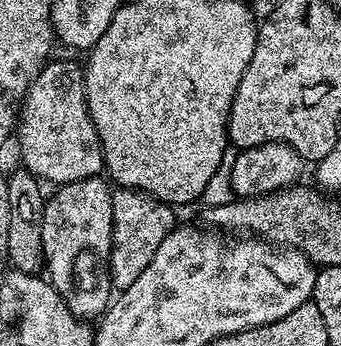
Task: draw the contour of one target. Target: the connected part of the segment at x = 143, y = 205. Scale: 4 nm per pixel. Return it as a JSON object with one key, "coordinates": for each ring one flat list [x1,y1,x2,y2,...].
{"coordinates":[[116,187,112,189,112,250,108,256,108,271,113,286,123,291,150,267,150,259,154,259,158,247,162,247,162,239,177,228,178,220,173,206,160,201,149,193,141,193,138,189]]}

